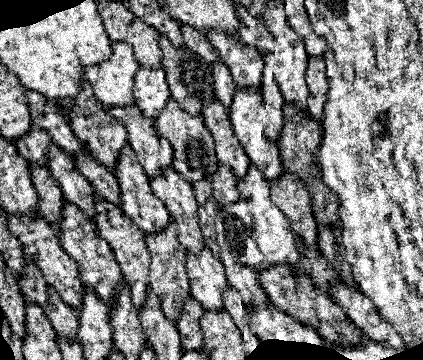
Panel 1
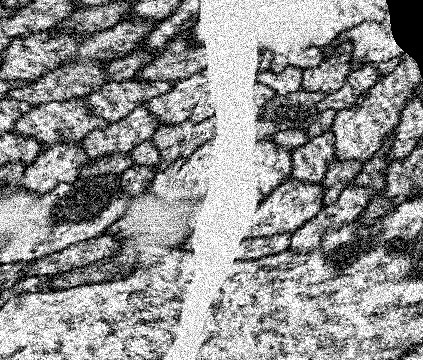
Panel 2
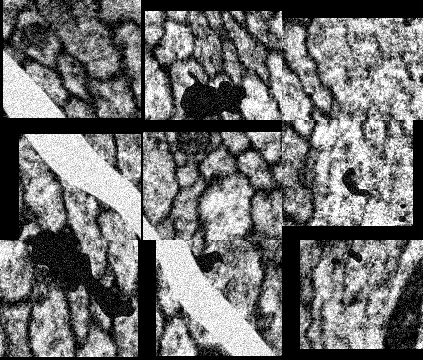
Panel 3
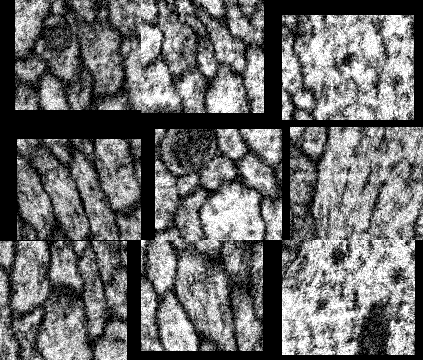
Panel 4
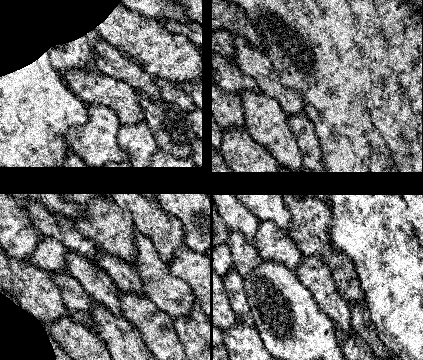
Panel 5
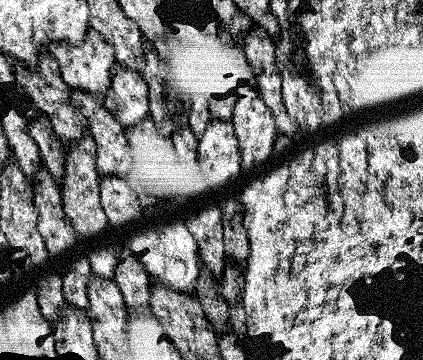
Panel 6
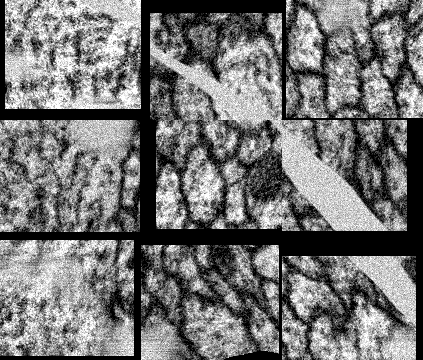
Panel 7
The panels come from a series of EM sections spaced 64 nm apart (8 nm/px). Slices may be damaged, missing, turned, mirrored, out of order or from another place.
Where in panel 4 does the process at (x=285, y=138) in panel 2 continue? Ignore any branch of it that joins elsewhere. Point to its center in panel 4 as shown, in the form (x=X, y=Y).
(x=206, y=55)

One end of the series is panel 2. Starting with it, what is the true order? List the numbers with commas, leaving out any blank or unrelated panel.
2, 5, 1, 6, 7, 4, 3

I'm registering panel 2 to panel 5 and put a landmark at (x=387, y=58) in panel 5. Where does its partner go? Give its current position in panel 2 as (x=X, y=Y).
(x=325, y=340)

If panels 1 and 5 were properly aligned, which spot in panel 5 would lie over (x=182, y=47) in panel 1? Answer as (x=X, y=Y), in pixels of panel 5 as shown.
(x=154, y=96)

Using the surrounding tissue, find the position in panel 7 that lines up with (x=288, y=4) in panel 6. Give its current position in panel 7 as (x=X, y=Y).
(x=96, y=325)

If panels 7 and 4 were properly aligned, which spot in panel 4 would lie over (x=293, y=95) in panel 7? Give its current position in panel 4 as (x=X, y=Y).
(x=181, y=216)

